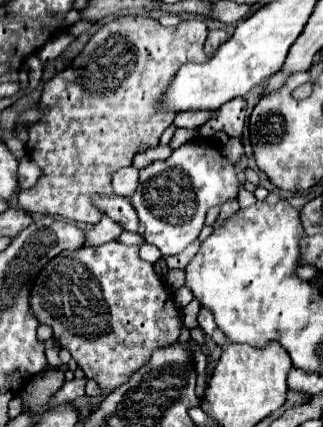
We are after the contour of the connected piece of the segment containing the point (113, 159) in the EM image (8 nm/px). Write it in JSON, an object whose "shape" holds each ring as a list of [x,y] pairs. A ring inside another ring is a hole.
{"shape":[[[118,17],[114,19],[110,25],[108,25],[108,33],[102,29],[98,33],[92,35],[92,39],[86,43],[86,47],[74,57],[74,61],[70,63],[70,67],[66,67],[62,73],[60,73],[60,79],[50,79],[46,85],[44,85],[44,91],[42,91],[42,99],[40,103],[44,103],[44,107],[48,107],[48,111],[44,111],[44,119],[38,119],[36,123],[32,123],[32,127],[28,127],[28,143],[26,143],[26,151],[28,151],[28,157],[32,161],[38,163],[38,167],[42,169],[42,177],[38,179],[38,183],[30,189],[22,189],[18,193],[18,203],[22,205],[24,211],[28,213],[42,213],[42,215],[58,215],[70,223],[90,223],[90,225],[96,225],[100,219],[102,219],[102,211],[98,211],[98,207],[94,207],[92,203],[92,197],[96,195],[114,195],[112,191],[112,175],[122,169],[122,167],[128,167],[132,165],[134,161],[134,155],[140,153],[142,145],[148,147],[156,147],[158,141],[160,141],[160,135],[172,125],[174,121],[174,115],[172,111],[160,111],[160,107],[156,107],[156,103],[160,103],[160,95],[164,95],[164,87],[168,87],[168,83],[172,83],[172,75],[176,75],[176,71],[184,65],[184,63],[206,63],[208,57],[204,53],[204,39],[208,35],[208,29],[202,21],[198,19],[188,19],[188,21],[182,21],[180,25],[176,27],[164,27],[160,25],[158,21],[154,21],[152,17]]]}

